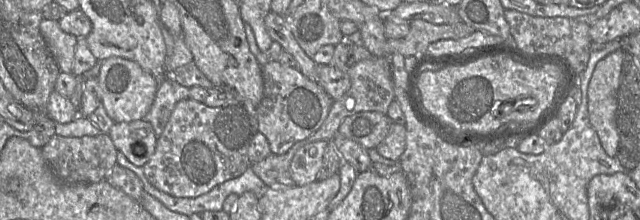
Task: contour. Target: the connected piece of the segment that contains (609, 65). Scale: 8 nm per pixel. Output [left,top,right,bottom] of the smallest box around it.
[588,49,623,157]

